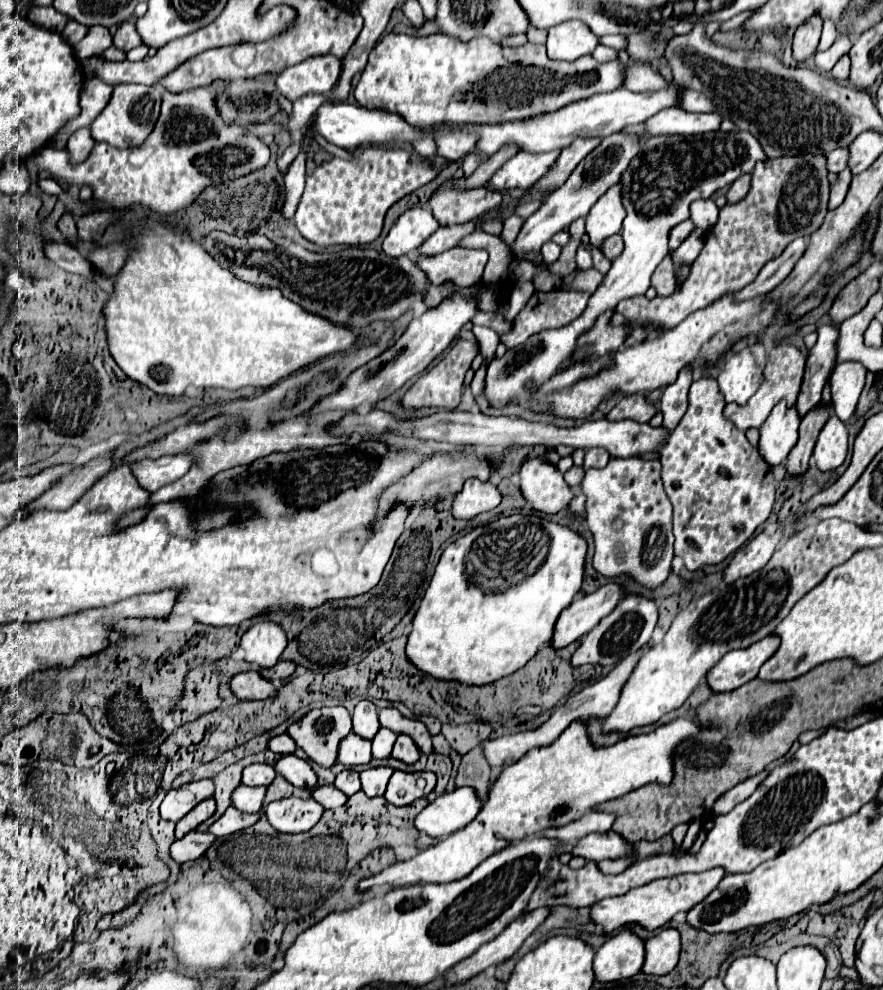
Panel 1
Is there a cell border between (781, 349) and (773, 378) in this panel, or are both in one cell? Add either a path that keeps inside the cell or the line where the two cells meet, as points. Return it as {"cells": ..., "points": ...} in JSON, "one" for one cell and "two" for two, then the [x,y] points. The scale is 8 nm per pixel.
{"cells":"one","points":[[779,362]]}

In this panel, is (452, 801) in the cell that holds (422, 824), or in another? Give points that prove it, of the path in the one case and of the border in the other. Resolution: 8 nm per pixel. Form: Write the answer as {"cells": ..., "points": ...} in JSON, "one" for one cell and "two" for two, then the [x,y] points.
{"cells":"one","points":[[440,813]]}

